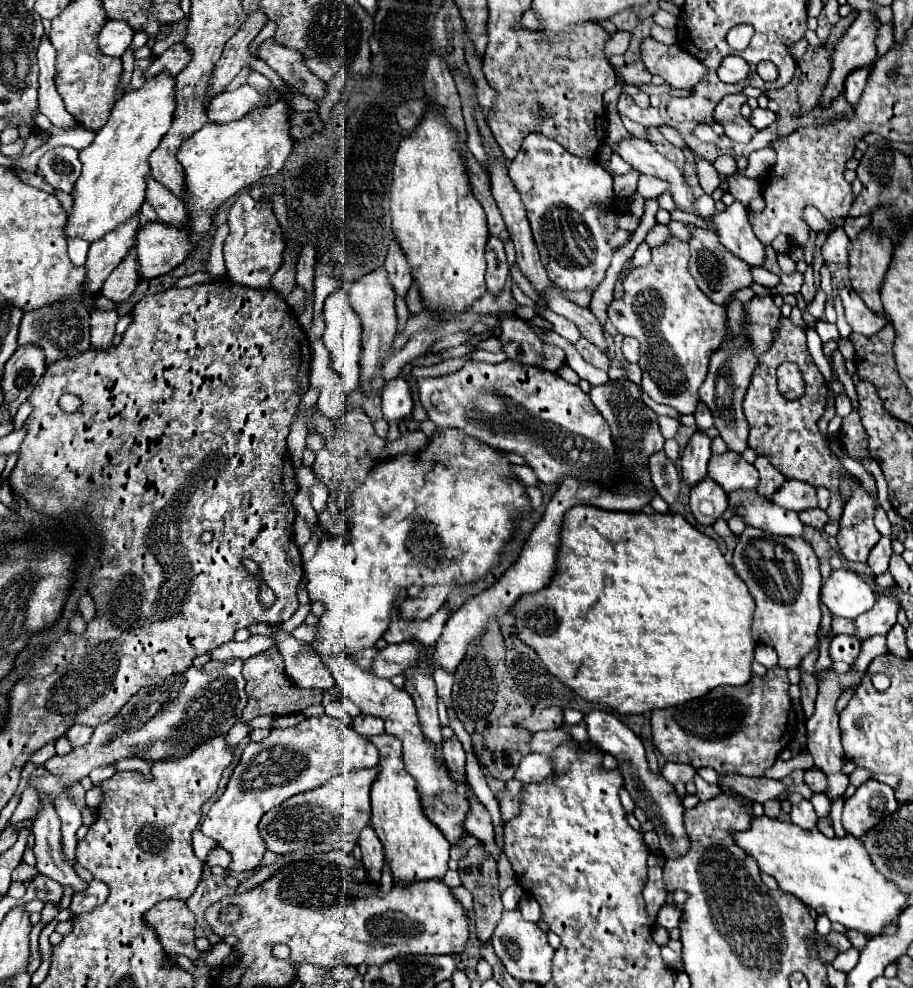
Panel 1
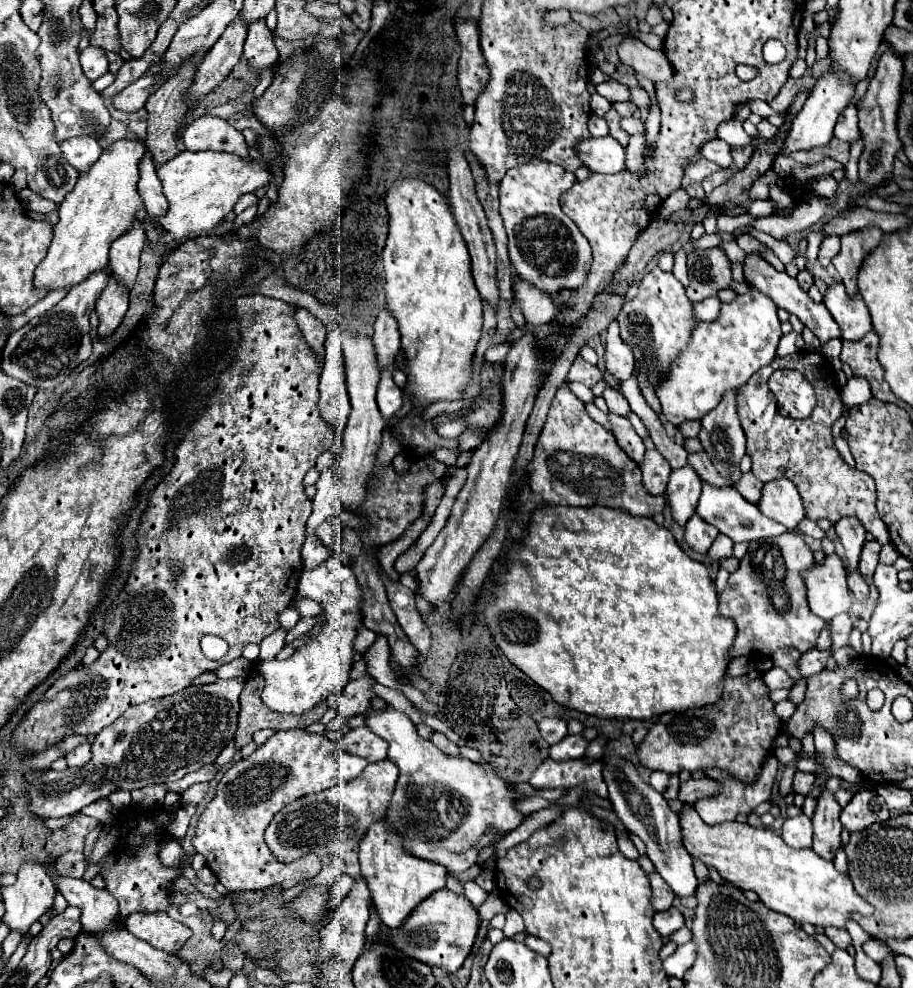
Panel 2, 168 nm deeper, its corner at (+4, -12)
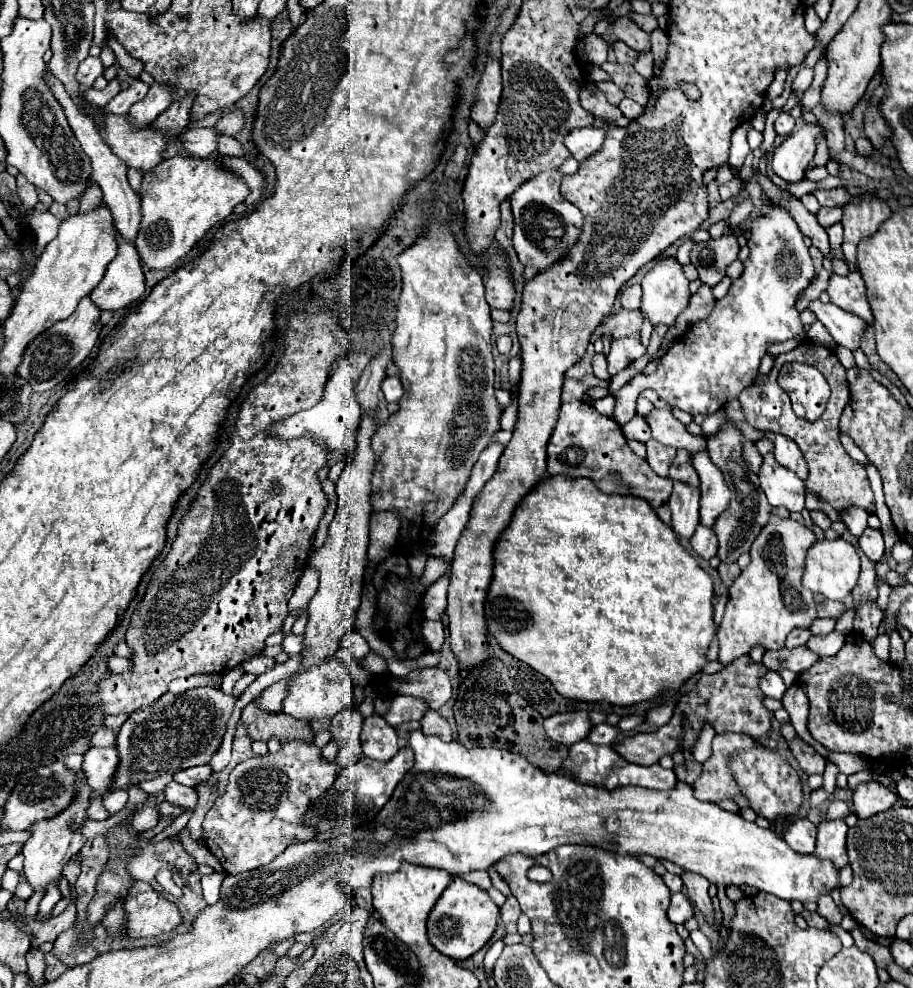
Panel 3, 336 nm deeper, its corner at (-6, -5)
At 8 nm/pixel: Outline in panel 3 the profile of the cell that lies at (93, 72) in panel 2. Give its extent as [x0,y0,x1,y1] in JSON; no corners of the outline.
[76,56,104,88]

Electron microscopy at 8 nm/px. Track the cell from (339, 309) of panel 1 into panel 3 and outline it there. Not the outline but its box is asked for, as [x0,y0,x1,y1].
[268,358,362,456]

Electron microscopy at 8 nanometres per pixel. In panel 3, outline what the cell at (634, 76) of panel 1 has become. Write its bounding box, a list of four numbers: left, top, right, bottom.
[612,40,636,64]

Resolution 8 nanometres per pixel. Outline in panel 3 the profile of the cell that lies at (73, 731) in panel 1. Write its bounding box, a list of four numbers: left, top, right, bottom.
[84,748,116,800]

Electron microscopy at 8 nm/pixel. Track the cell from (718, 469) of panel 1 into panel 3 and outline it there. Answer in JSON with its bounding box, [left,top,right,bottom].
[644,408,706,452]

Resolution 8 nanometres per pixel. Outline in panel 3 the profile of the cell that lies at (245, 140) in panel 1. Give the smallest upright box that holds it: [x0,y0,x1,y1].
[136,158,248,270]

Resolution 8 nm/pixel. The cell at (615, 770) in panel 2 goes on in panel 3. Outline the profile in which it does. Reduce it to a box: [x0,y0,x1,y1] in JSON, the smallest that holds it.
[682,872,716,926]

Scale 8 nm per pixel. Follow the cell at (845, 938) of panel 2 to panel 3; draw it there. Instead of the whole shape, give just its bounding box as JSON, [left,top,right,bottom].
[816,894,842,924]

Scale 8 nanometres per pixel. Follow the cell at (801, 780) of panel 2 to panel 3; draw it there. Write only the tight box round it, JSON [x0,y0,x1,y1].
[788,738,826,774]

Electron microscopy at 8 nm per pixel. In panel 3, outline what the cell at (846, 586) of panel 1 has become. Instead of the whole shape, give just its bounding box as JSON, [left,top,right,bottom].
[802,538,860,602]

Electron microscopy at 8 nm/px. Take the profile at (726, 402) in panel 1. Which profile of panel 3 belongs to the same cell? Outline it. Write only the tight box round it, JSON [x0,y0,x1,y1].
[708,426,790,562]

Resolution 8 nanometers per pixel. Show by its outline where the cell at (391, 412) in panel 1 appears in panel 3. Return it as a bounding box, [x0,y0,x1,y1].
[382,376,404,402]

